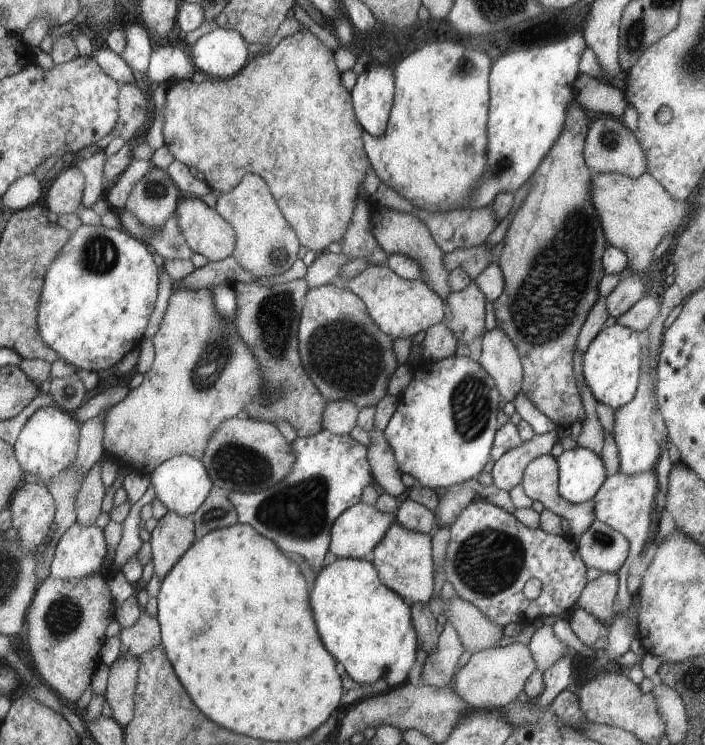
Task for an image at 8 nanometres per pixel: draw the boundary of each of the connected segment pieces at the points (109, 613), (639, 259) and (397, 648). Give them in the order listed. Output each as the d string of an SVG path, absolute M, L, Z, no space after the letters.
M92 574L80 580L50 577L40 585L27 619L30 624L28 629L30 650L39 681L54 689L70 707L74 707L74 702L80 700L82 692L90 684L90 678L98 666L98 652L104 644L104 630L114 620L114 610L116 608L112 604L110 588L100 574Z
M619 173L594 176L592 200L599 210L606 238L611 246L622 250L628 258L627 269L636 275L644 275L653 261L654 250L668 234L676 232L688 212L687 200L674 200L665 186L650 173L639 178L626 177Z
M337 557L332 564L321 566L318 576L310 583L309 603L326 648L334 652L333 656L353 680L373 684L390 674L390 670L394 670L394 682L398 685L406 680L416 662L418 648L410 606L382 584L377 570L366 558Z

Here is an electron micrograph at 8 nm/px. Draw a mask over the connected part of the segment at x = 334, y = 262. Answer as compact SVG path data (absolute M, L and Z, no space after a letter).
M328 248L319 252L311 266L307 268L303 279L306 280L307 288L314 289L334 282L338 270L348 262L344 254L333 254Z

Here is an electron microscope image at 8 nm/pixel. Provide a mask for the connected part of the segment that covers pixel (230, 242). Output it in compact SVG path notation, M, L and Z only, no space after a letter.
M182 196L179 198L179 202L176 202L174 214L176 214L178 226L186 238L186 244L190 246L194 254L204 256L208 261L222 261L233 255L236 245L234 228L218 214L216 209L206 206L199 198Z

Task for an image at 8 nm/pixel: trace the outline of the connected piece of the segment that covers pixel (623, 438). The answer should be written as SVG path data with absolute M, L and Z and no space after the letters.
M648 345L642 346L644 362L642 362L642 380L634 399L621 407L616 412L616 422L614 422L614 440L619 451L620 468L619 473L626 476L642 474L648 470L656 471L659 457L661 456L660 438L654 428L654 413L657 410L655 400L655 390L652 388L652 380L655 380L655 367L657 358L650 358Z

